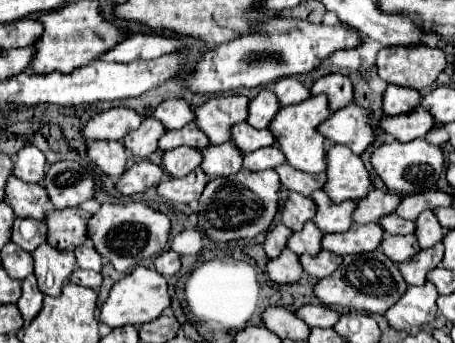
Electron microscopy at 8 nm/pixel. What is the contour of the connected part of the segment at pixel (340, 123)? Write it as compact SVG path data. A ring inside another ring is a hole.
M359 103L335 111L319 131L323 131L329 143L347 145L355 155L363 155L377 139L377 129L371 123L371 109L365 109Z

